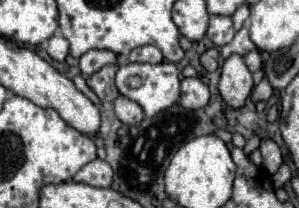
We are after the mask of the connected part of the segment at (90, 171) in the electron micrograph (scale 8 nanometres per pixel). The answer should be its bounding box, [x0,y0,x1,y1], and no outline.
[74,159,112,187]

